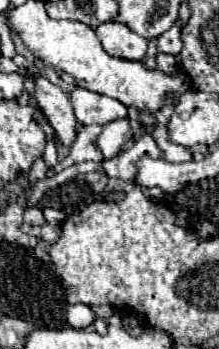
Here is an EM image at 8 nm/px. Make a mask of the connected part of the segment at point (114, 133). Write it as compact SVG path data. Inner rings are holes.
M117 119L103 125L103 131L95 139L95 147L103 153L105 159L115 159L121 155L121 149L127 141L145 135L147 129L137 119Z

